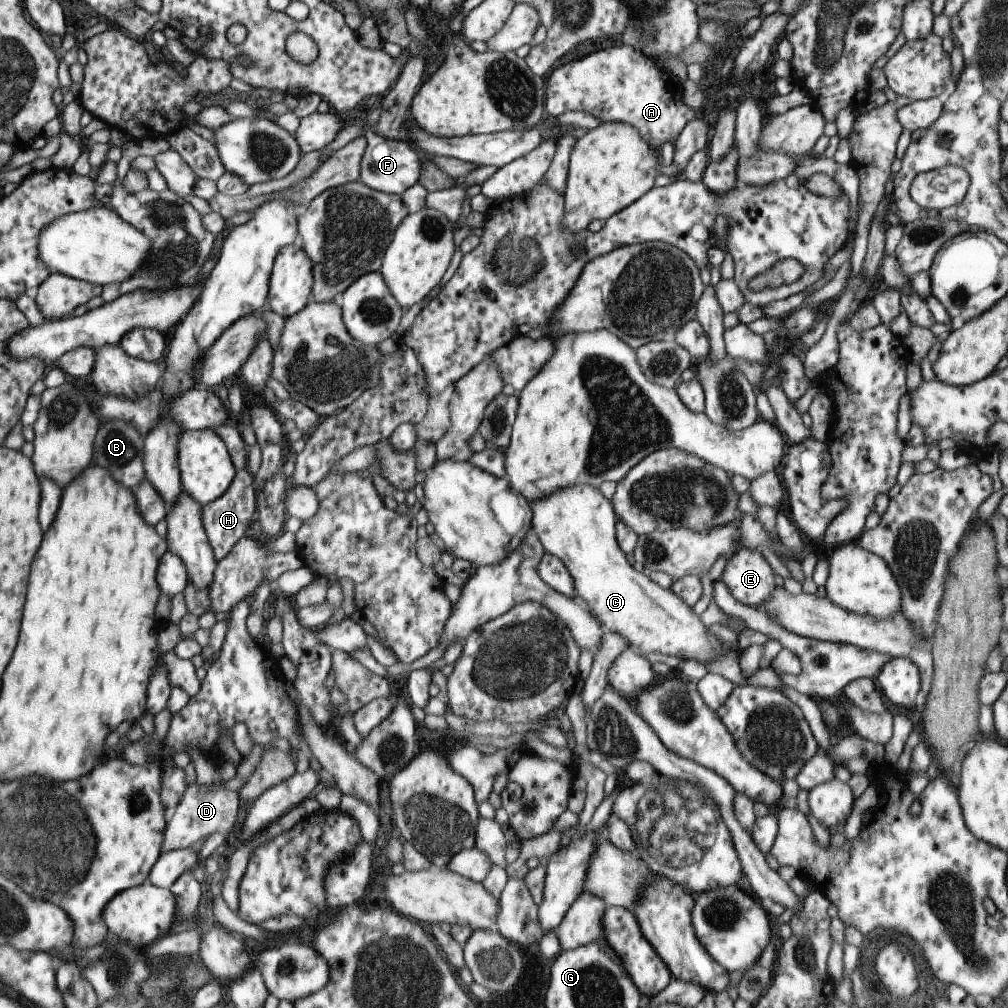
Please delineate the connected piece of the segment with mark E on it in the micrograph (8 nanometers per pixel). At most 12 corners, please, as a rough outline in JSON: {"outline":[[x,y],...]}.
{"outline":[[760,551],[728,556],[721,578],[736,600],[756,608],[776,590]]}

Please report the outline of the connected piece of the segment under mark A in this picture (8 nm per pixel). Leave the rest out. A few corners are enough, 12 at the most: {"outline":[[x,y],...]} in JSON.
{"outline":[[630,45],[550,72],[550,115],[630,124],[656,151],[696,114]]}

